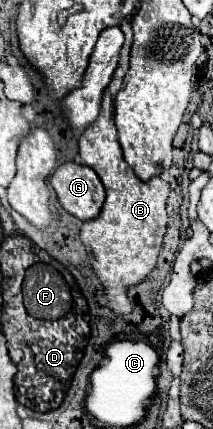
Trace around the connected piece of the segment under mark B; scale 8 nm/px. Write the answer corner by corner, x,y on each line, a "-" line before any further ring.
125,20
121,24
121,30
125,34
125,44
123,44
121,60
113,74
113,80
111,80
109,88
105,90
101,114
91,126
85,128
85,132
79,138
81,164
85,164
97,172
97,176
101,178
105,192
107,192
101,214
93,220
83,222
81,242
87,246
87,250
93,256
93,262
89,266
101,280
103,292
107,296
107,306
117,316
129,314
133,310
133,306
127,298
127,288
141,284
157,264
157,256
159,256
165,228
167,228
165,200
169,194
169,184
159,176
155,176
149,182
141,182
133,174
129,164
123,160
123,154
121,154
121,148
117,142
117,134
115,134
117,128
113,124
113,100
115,100
115,96
123,84
125,72
129,68
129,50
131,50
131,42
133,42
133,32
131,32
129,20

